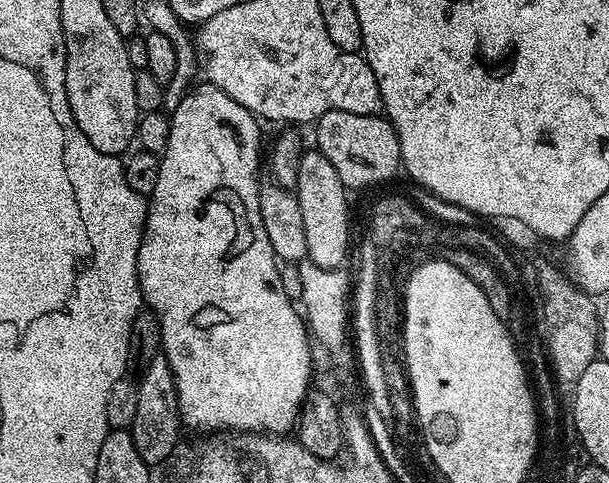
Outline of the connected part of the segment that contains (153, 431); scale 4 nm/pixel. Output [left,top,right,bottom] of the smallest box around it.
[129,354,184,466]

